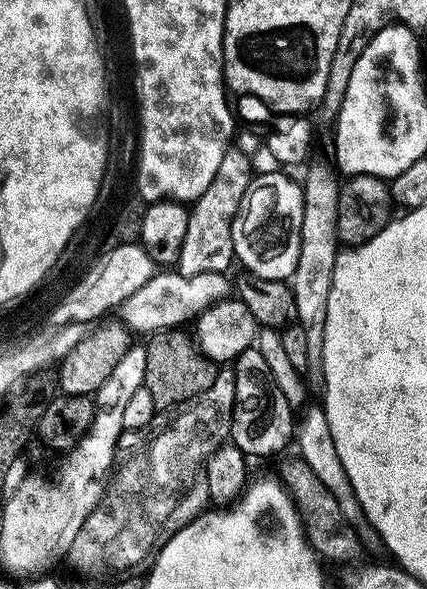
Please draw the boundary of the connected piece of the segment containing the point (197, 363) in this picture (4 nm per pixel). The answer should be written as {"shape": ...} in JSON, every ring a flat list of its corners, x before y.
{"shape":[[180,328,165,329,150,334,146,342,147,358,145,359,144,386,153,395,156,410,172,409,201,391,209,391,217,372,216,362,204,357]]}

